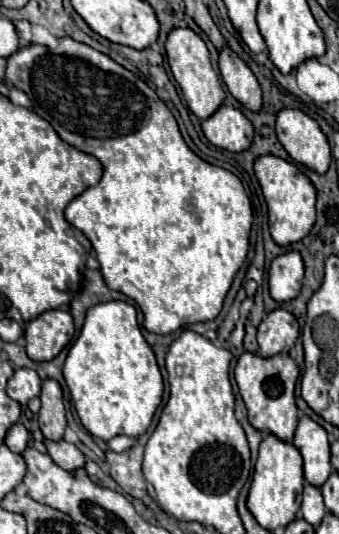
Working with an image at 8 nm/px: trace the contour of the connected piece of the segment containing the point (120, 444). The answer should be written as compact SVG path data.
M114 436L110 442L108 442L110 450L114 452L124 452L124 450L130 450L134 446L134 438L130 436Z

